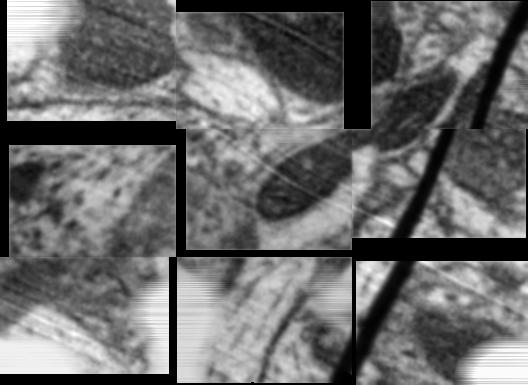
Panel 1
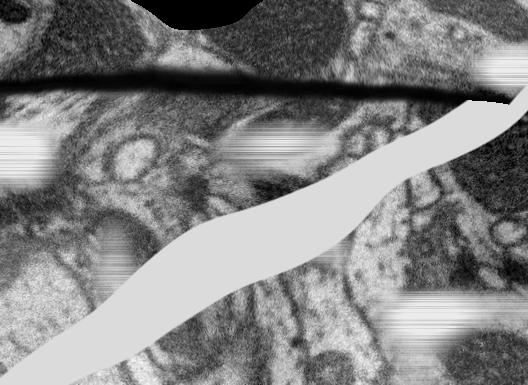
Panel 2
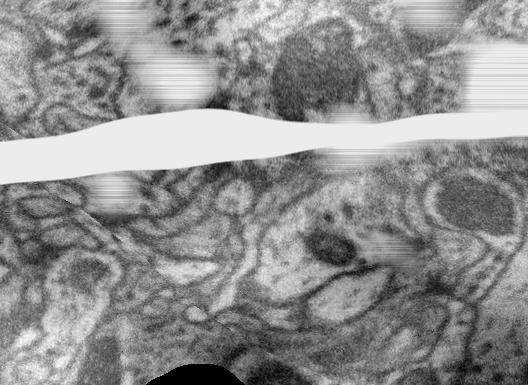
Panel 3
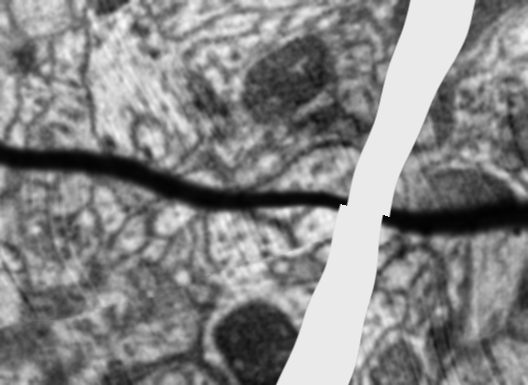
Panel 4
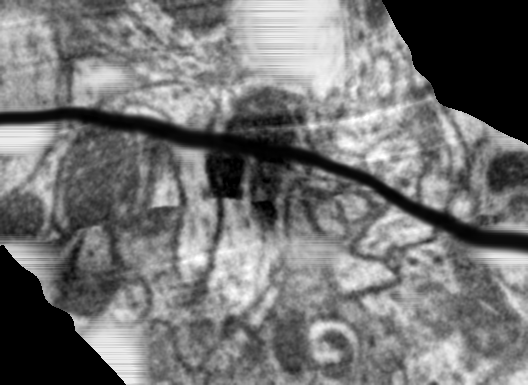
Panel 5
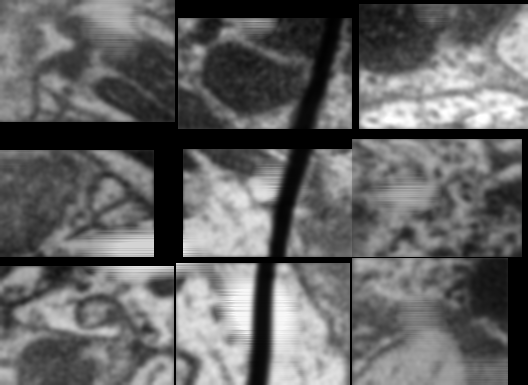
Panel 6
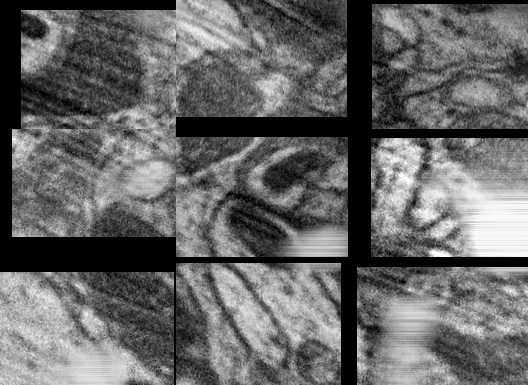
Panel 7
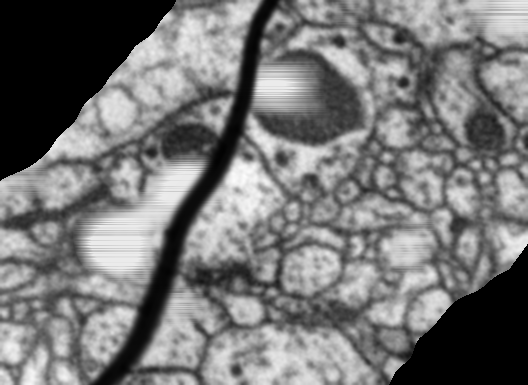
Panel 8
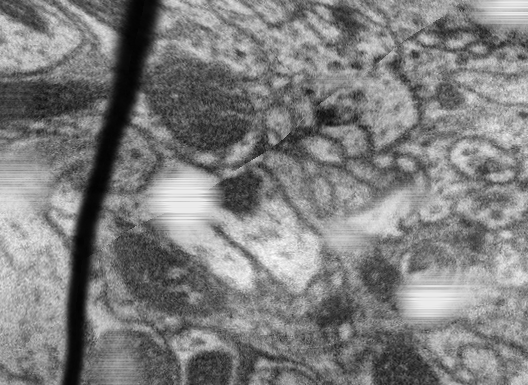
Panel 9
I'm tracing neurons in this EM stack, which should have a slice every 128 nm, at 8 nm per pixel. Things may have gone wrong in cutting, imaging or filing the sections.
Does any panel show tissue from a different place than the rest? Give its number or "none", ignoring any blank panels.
8

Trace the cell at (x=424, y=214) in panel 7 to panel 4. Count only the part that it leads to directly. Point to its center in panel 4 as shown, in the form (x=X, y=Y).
(x=171, y=215)

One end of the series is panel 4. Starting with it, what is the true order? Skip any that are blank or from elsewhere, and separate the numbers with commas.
4, 3, 9, 5, 7, 2, 1, 6

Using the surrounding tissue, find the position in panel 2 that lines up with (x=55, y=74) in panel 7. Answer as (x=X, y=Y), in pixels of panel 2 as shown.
(x=25, y=62)

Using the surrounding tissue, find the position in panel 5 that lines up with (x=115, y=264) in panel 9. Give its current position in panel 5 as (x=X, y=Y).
(x=90, y=143)

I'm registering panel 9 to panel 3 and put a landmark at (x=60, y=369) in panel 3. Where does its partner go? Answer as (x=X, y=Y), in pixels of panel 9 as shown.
(x=448, y=357)

